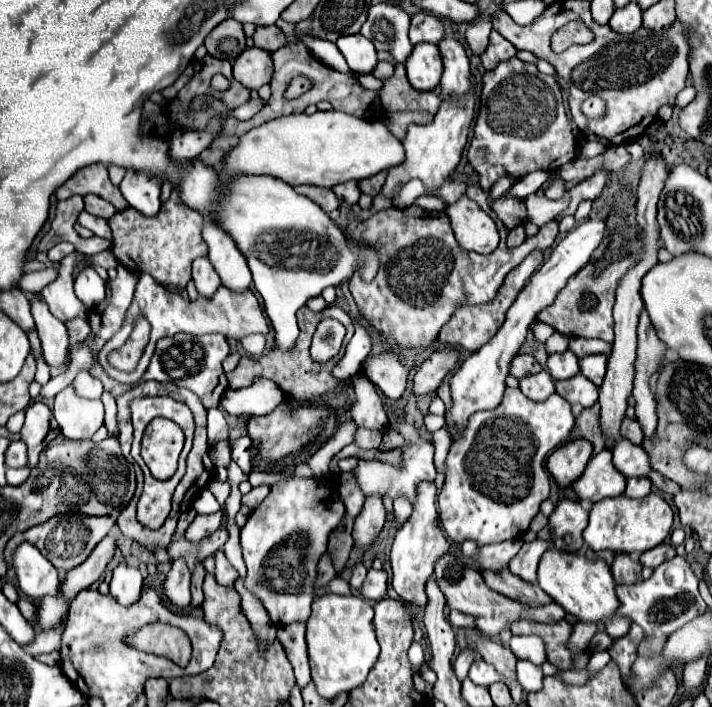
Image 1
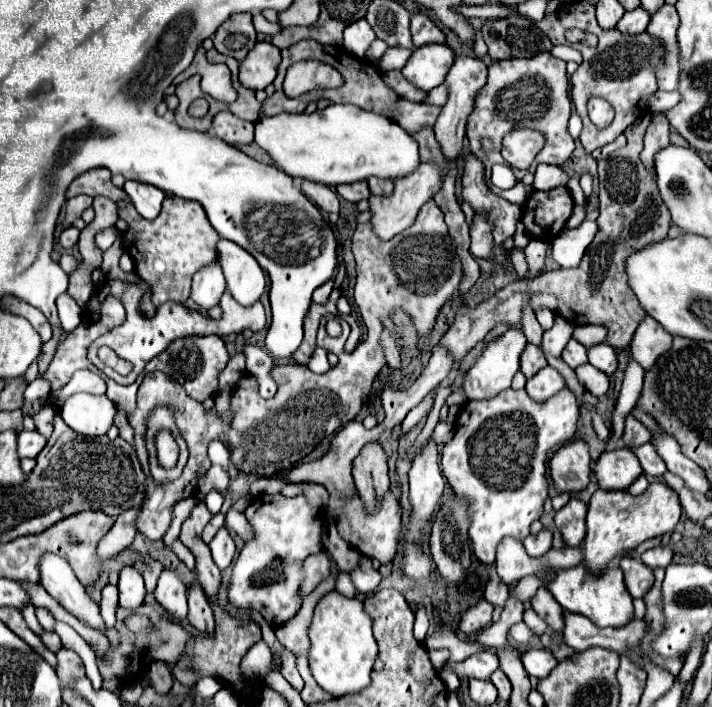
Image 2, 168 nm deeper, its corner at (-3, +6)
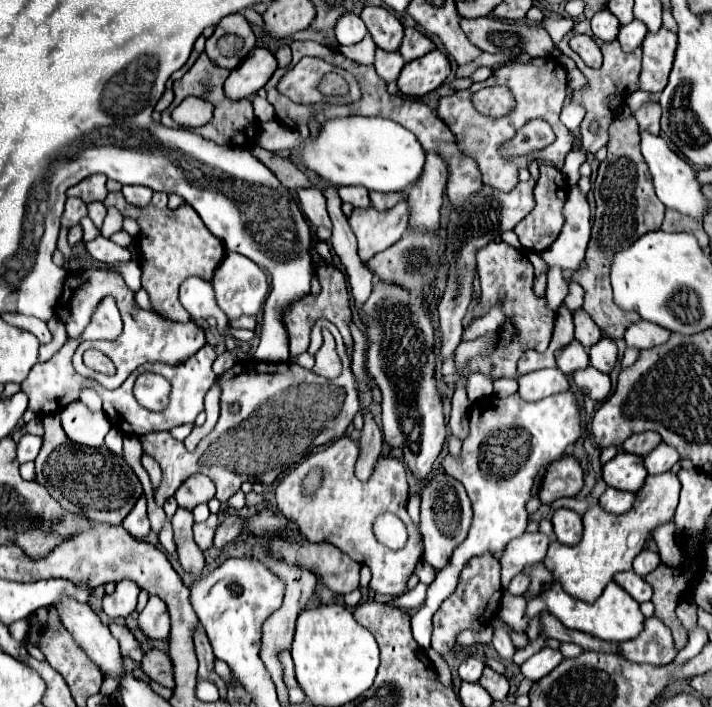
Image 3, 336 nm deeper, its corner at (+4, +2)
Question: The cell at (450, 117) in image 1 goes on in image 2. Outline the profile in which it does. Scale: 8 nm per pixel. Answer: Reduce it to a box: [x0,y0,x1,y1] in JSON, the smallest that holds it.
[368,163,446,241]

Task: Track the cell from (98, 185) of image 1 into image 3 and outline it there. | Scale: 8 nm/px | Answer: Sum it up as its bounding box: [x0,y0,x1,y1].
[67,175,107,203]

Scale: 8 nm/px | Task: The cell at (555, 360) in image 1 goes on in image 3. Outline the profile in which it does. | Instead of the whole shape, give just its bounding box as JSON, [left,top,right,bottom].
[555,341,589,375]

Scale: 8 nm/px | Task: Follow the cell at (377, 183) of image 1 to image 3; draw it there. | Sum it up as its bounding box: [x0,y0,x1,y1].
[369,191,403,209]

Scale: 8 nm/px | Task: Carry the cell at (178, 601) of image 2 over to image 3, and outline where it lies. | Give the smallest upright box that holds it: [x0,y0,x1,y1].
[139,597,169,641]

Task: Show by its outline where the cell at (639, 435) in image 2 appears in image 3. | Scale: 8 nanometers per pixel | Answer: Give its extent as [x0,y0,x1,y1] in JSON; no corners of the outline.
[621,431,661,455]

